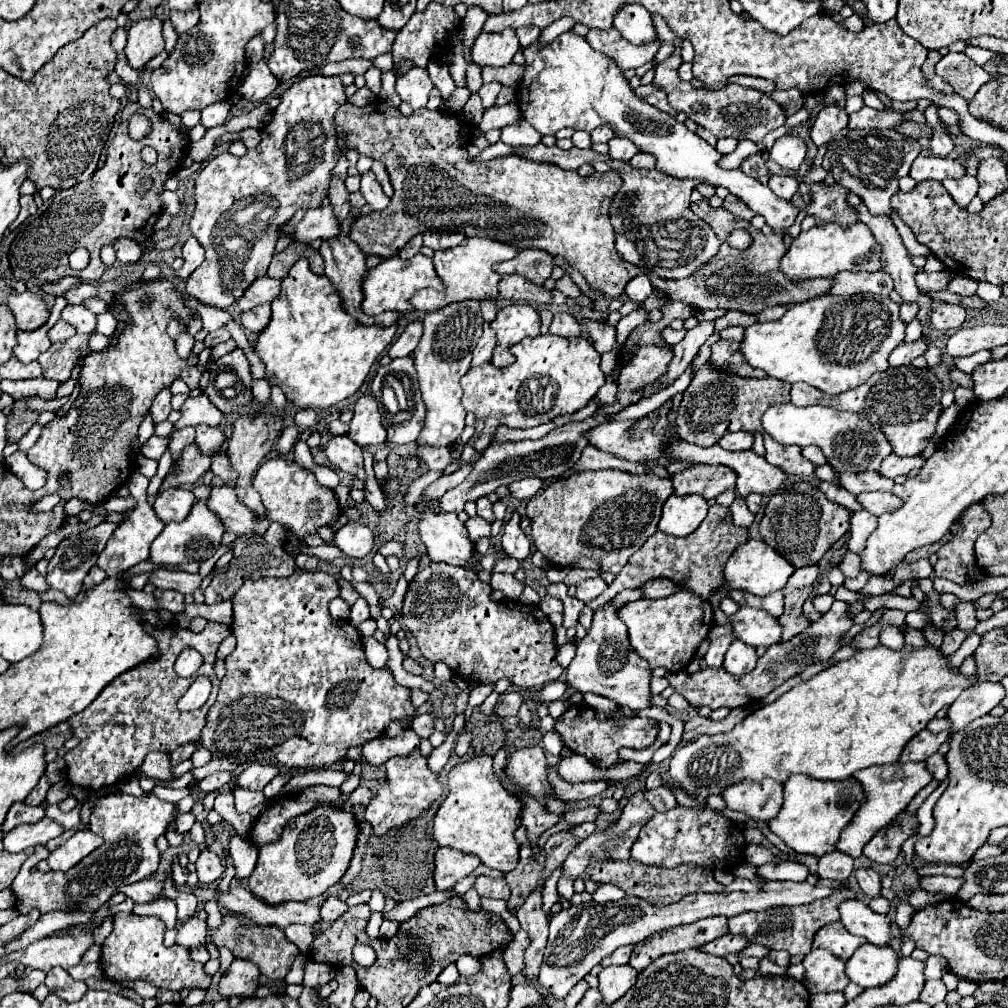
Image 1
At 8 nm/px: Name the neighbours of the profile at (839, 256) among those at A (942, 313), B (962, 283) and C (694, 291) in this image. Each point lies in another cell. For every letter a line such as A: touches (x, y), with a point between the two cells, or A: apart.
A: apart
B: apart
C: touches (793, 279)

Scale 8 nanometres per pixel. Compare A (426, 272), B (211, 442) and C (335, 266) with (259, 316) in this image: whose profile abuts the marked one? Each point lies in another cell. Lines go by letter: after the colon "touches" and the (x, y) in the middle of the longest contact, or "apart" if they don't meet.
A: apart
B: apart
C: apart

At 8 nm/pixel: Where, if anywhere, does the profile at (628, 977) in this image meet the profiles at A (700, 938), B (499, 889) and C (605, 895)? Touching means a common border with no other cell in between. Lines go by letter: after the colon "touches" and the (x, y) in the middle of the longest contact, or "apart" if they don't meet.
A: touches (633, 967)
B: apart
C: apart

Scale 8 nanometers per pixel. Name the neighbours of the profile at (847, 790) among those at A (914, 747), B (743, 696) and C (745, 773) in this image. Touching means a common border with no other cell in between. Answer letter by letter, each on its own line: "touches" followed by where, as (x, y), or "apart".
A: apart
B: apart
C: touches (816, 779)

